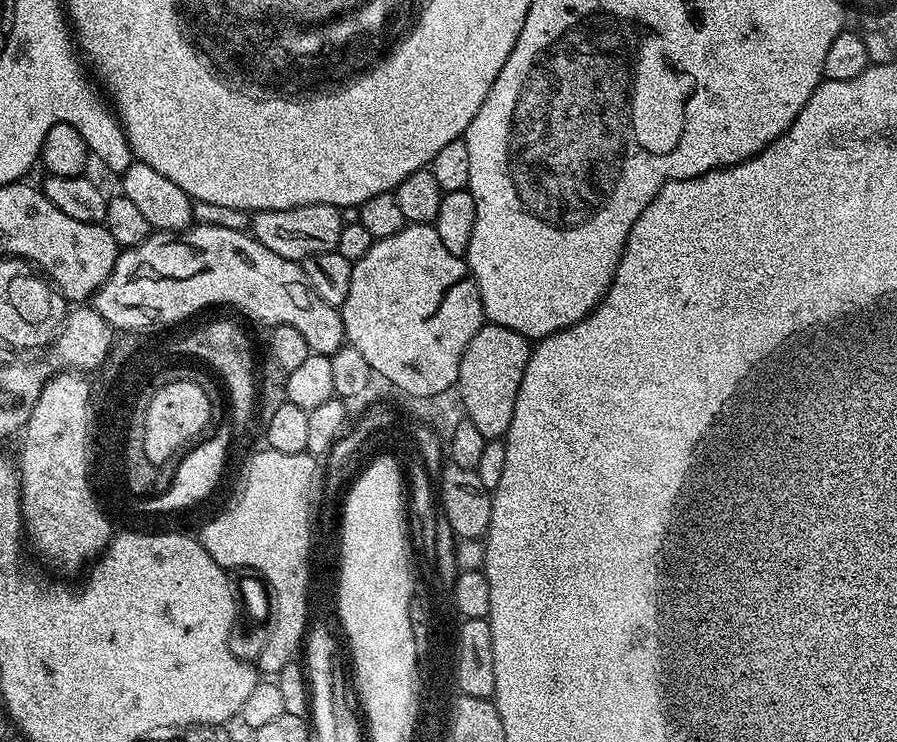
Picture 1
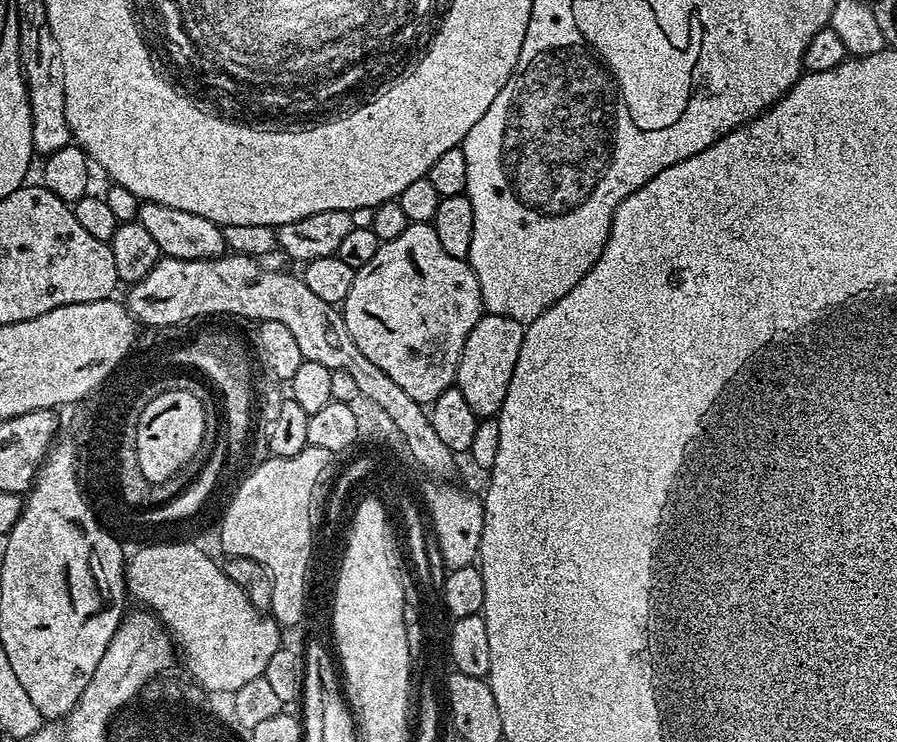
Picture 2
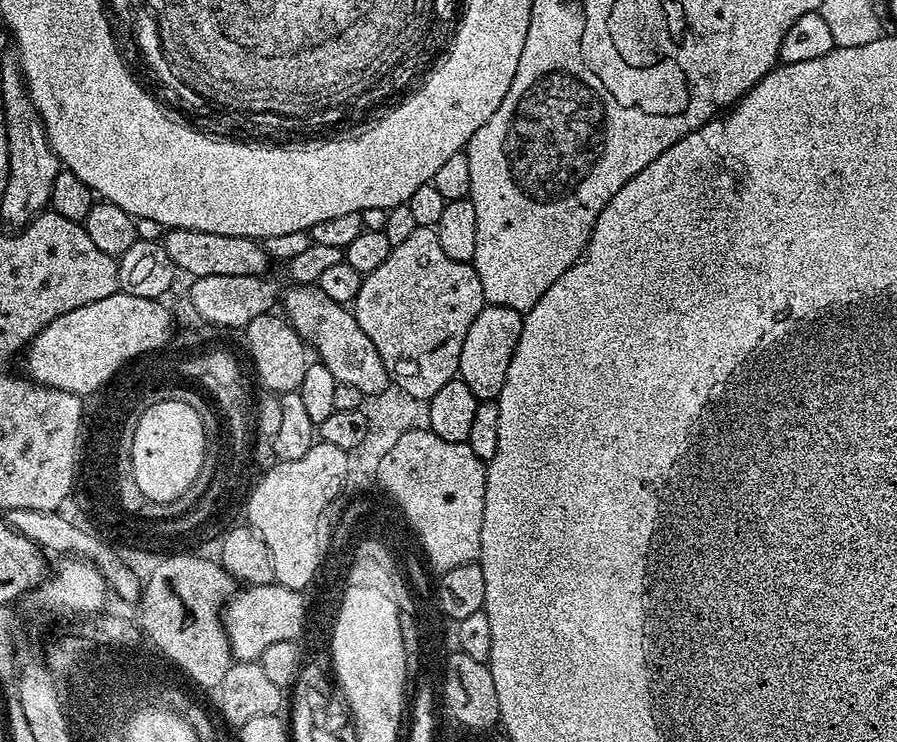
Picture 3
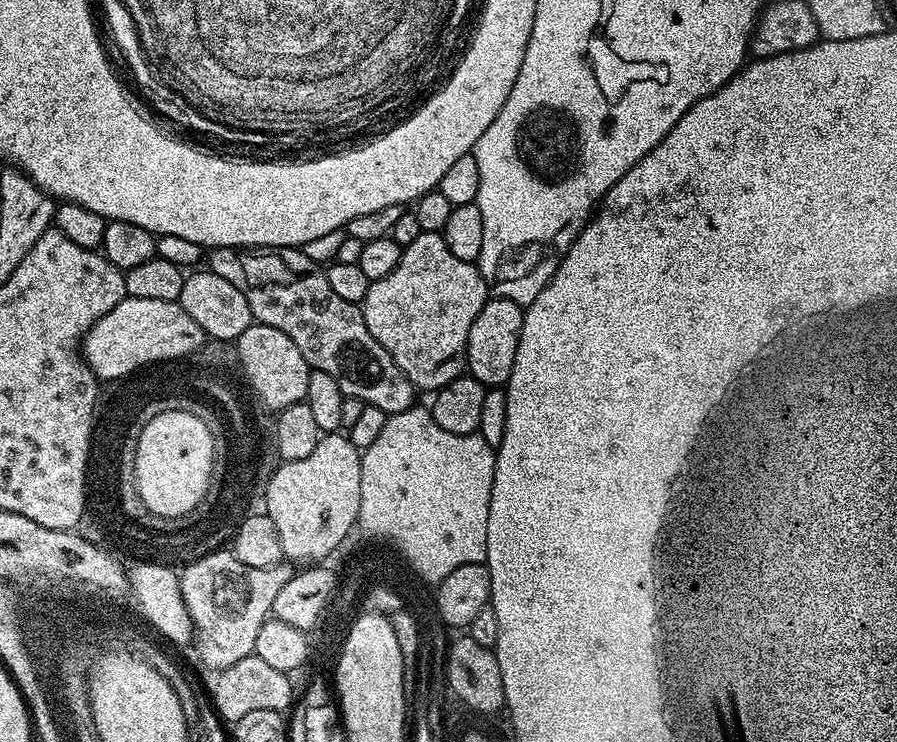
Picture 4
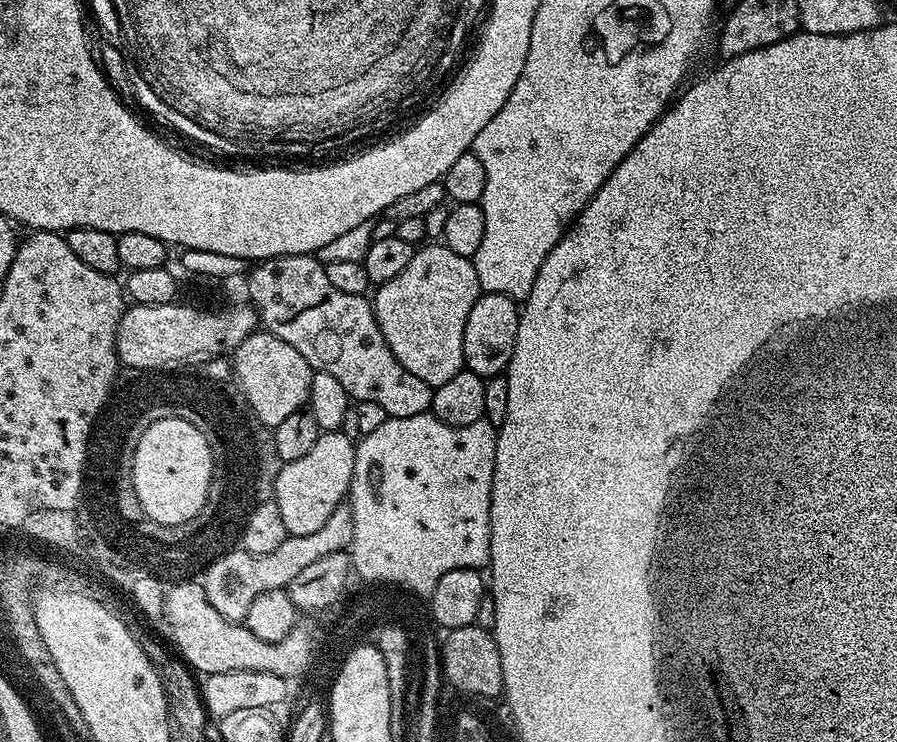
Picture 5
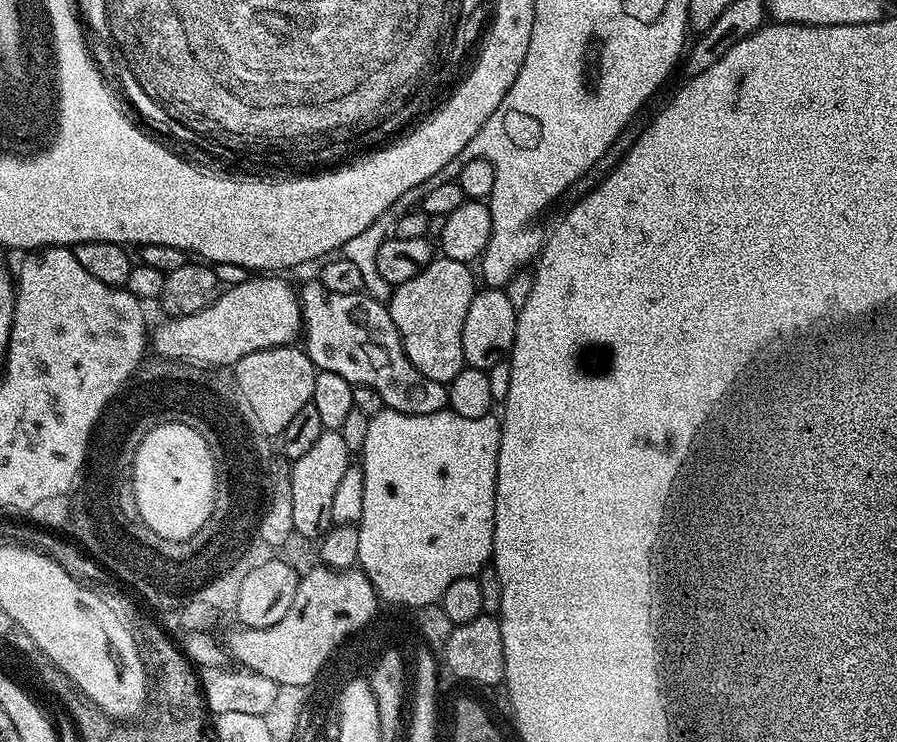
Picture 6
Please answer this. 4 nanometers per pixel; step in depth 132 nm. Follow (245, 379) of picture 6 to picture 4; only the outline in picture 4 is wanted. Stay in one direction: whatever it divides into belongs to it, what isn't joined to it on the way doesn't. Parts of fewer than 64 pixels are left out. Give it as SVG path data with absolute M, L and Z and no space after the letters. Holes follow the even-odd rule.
M253 322L234 341L234 347L240 359L240 368L248 379L247 387L251 391L260 389L269 408L279 410L304 400L306 382L310 382L310 369L306 358L302 358L302 350L294 346L290 334L282 334L282 330L274 330L274 326Z

